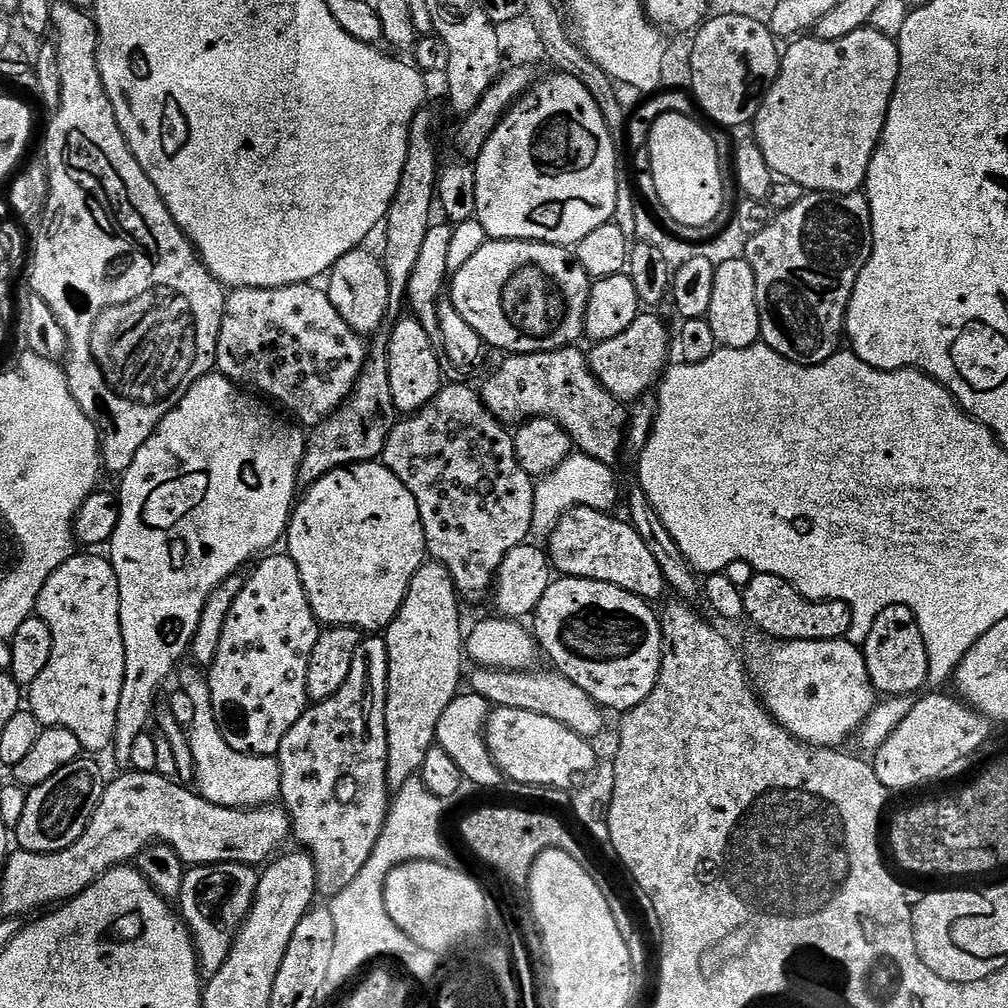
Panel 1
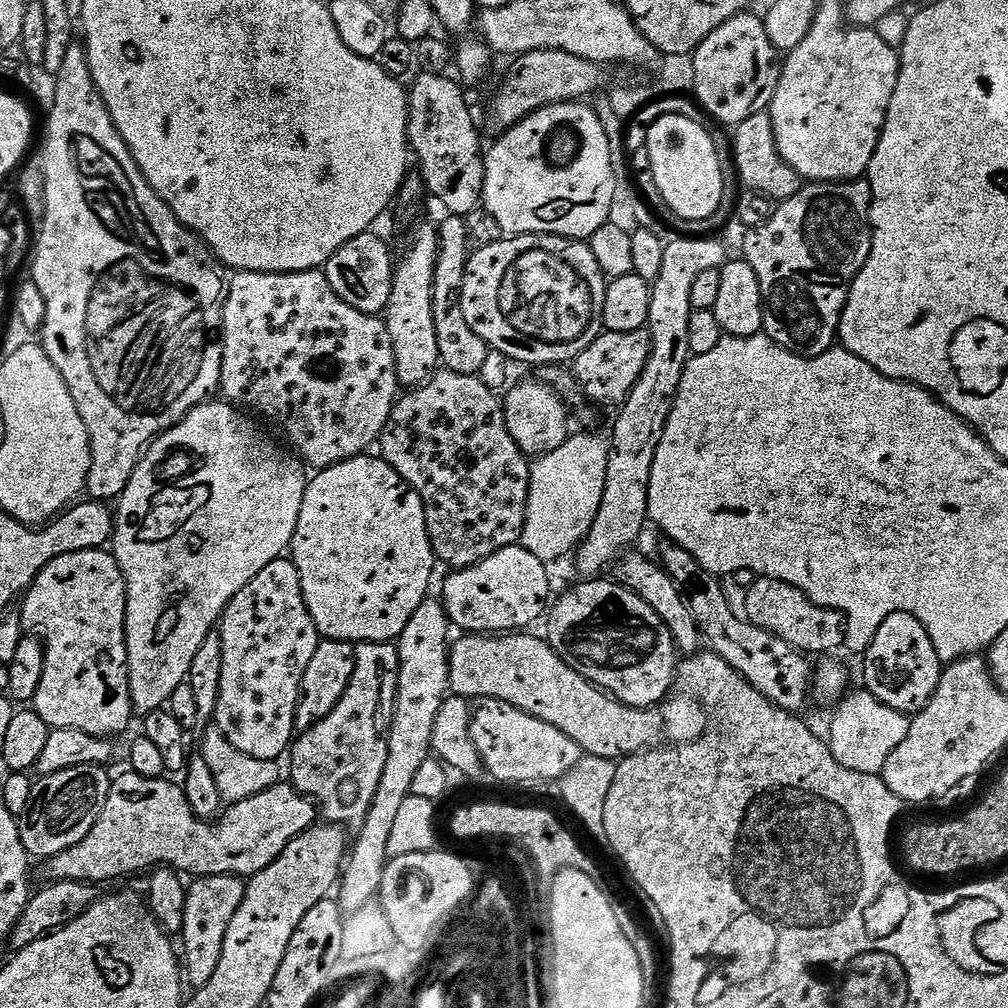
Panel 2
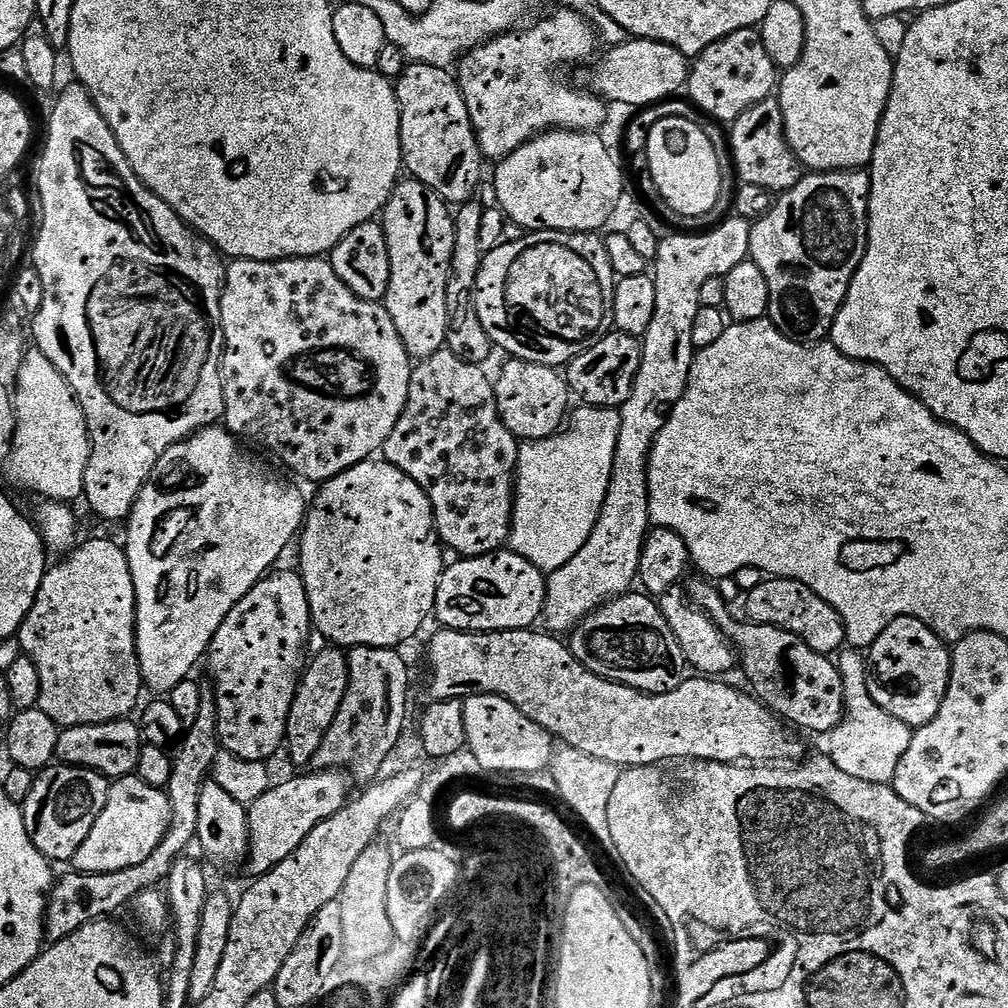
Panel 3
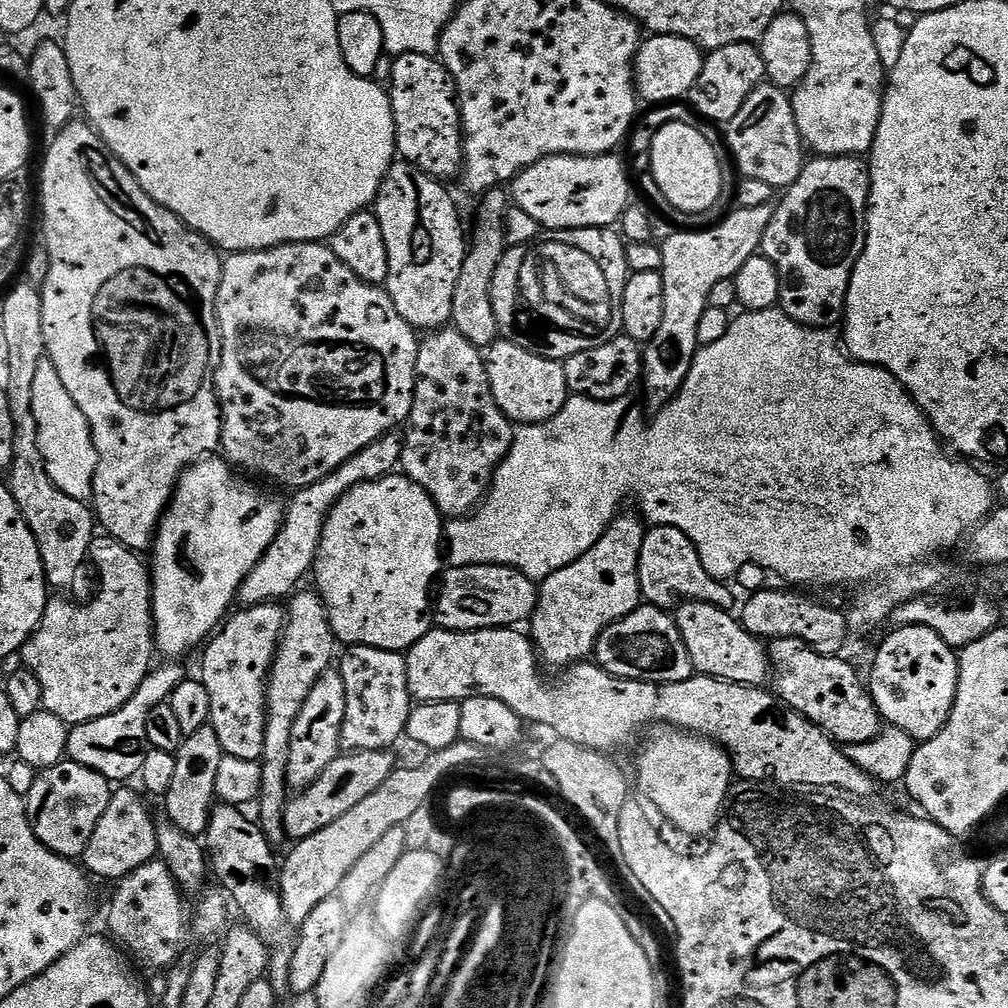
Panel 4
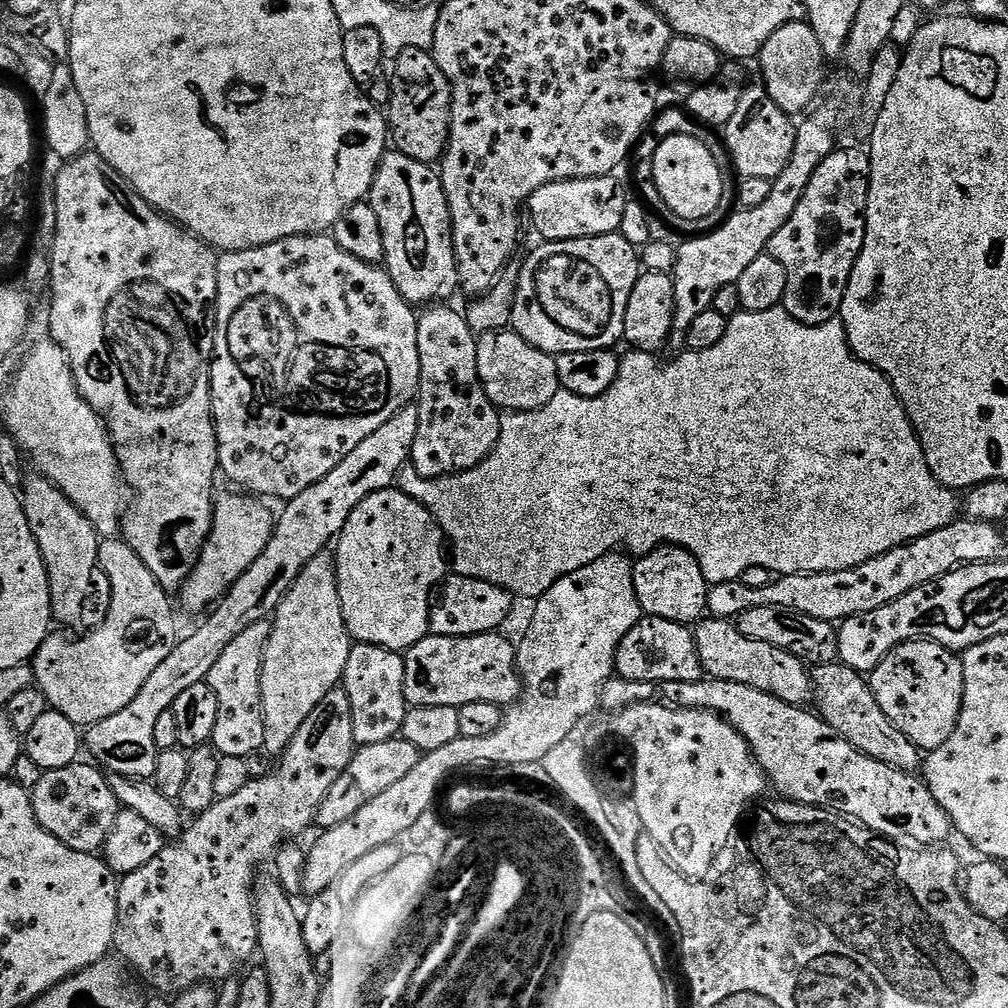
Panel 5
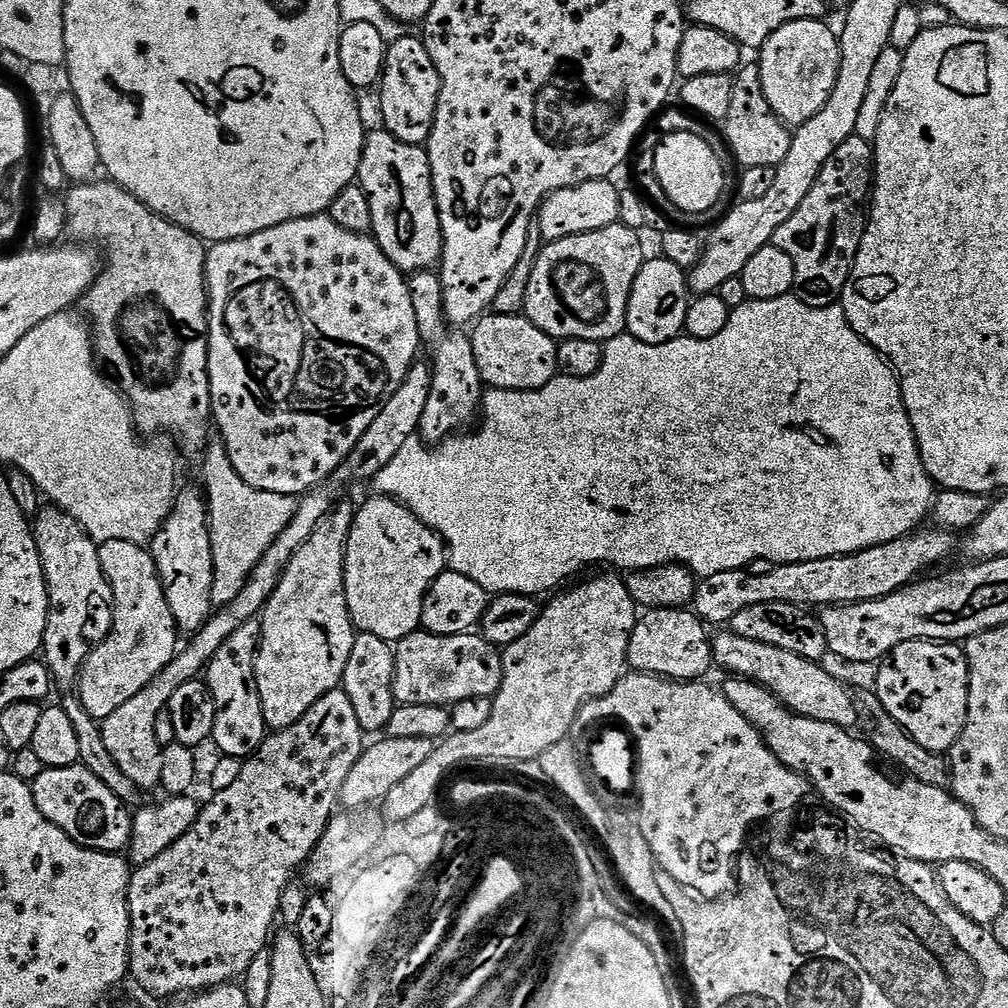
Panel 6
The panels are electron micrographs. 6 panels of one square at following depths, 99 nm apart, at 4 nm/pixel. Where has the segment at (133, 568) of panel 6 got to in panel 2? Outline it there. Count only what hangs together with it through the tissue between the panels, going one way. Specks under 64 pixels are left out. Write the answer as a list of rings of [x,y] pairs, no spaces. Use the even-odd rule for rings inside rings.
[[[104,548],[78,550],[74,554],[62,554],[54,558],[34,578],[22,597],[18,608],[20,626],[25,633],[35,634],[44,641],[46,670],[42,670],[42,682],[34,701],[34,711],[46,722],[49,729],[69,728],[82,730],[82,734],[94,734],[116,738],[134,721],[130,678],[128,677],[128,651],[126,650],[126,602],[128,584],[116,557]]]

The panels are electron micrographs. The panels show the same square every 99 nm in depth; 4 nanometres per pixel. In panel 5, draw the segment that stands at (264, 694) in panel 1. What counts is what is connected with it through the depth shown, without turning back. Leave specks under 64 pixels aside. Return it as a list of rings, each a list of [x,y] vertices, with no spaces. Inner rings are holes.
[[[259,620],[251,624],[226,650],[222,658],[214,662],[207,683],[218,694],[218,726],[214,726],[211,745],[221,756],[242,756],[252,758],[264,747],[264,711],[262,710],[262,690],[260,689],[260,671],[264,661],[264,647],[272,633],[268,620]]]

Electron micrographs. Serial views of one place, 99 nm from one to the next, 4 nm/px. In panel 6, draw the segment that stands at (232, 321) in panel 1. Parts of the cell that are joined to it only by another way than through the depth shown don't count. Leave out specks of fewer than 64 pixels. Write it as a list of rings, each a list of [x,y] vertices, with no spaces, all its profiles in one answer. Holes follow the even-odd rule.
[[[328,214],[298,218],[294,222],[282,222],[282,226],[270,226],[270,230],[262,230],[258,234],[250,234],[246,238],[212,244],[207,249],[207,254],[204,273],[208,279],[208,306],[224,306],[228,296],[240,284],[248,284],[250,280],[256,280],[260,276],[274,276],[274,278],[286,280],[288,286],[294,290],[292,296],[296,296],[298,302],[304,306],[304,308],[302,306],[298,308],[300,310],[298,314],[306,316],[306,322],[300,322],[302,352],[300,352],[298,366],[296,366],[296,372],[294,372],[292,388],[282,400],[266,400],[266,402],[262,400],[260,390],[254,384],[254,378],[250,378],[250,366],[240,366],[242,364],[240,358],[244,358],[244,356],[238,352],[240,348],[234,344],[232,328],[220,328],[220,322],[218,324],[208,324],[208,381],[210,382],[210,394],[212,395],[212,419],[215,431],[216,428],[220,431],[221,437],[219,436],[219,439],[222,441],[224,449],[228,451],[228,457],[234,466],[234,470],[238,470],[238,478],[242,478],[242,482],[246,482],[246,486],[250,486],[254,490],[299,498],[304,493],[320,487],[325,480],[336,475],[338,466],[350,455],[354,446],[358,446],[362,434],[366,434],[366,430],[370,430],[370,422],[374,422],[374,418],[378,418],[378,414],[382,414],[386,402],[390,402],[390,398],[394,398],[394,394],[402,386],[406,374],[412,369],[412,365],[417,363],[416,351],[422,348],[422,341],[418,334],[418,318],[414,314],[414,302],[412,301],[409,281],[406,279],[405,273],[396,268],[394,262],[390,262],[390,258],[386,258],[386,254],[376,245],[375,239],[371,235],[344,230]]]

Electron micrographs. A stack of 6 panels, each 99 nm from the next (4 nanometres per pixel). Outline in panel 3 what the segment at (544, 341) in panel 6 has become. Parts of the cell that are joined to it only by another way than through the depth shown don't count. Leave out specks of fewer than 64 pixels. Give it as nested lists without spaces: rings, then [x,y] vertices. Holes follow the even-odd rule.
[[[515,358],[507,362],[509,364],[501,370],[500,377],[495,377],[494,380],[496,405],[506,430],[510,430],[510,434],[514,434],[520,442],[545,440],[556,435],[565,427],[566,417],[570,412],[570,389],[567,379],[550,366]]]

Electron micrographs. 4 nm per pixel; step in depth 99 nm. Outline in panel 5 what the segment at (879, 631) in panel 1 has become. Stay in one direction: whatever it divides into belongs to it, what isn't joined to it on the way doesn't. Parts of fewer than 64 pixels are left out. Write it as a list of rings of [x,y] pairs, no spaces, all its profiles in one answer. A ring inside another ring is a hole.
[[[913,638],[900,644],[870,673],[870,683],[882,714],[914,742],[921,753],[938,750],[954,734],[964,701],[964,661],[935,640]]]

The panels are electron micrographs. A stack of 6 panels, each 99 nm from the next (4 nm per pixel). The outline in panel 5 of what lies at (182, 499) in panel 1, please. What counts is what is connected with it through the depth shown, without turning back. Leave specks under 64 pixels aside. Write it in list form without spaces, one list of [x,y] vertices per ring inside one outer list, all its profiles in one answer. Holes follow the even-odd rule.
[[[252,494],[224,496],[215,501],[212,509],[212,535],[200,551],[200,560],[188,576],[178,599],[192,612],[203,613],[211,609],[220,597],[231,588],[234,581],[242,575],[266,550],[275,528],[277,517],[267,508],[263,499]]]

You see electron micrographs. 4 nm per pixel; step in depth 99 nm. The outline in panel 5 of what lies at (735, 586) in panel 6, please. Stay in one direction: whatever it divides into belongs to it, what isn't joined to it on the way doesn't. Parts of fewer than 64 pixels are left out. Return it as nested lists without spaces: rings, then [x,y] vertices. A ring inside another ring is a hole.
[[[957,518],[944,528],[910,540],[907,544],[891,548],[880,556],[870,558],[853,568],[843,568],[837,572],[805,572],[795,576],[777,579],[766,588],[737,587],[732,604],[736,610],[757,608],[763,604],[773,604],[783,608],[793,608],[812,618],[822,618],[842,622],[854,614],[866,614],[886,606],[902,594],[914,590],[931,580],[942,578],[948,572],[965,564],[991,562],[997,559],[1004,548],[1004,536],[997,525],[990,520]]]

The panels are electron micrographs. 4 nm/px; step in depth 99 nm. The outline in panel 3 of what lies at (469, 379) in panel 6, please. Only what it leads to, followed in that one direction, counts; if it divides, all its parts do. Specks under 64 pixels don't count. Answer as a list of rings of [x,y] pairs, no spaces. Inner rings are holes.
[[[446,346],[429,360],[419,361],[412,369],[408,405],[382,449],[383,459],[398,466],[398,470],[422,486],[426,498],[430,498],[441,545],[448,550],[453,548],[460,558],[499,552],[508,544],[516,501],[516,463],[520,460],[520,444],[502,422],[493,381],[490,376],[488,380],[484,370],[479,364],[458,358],[458,354]]]

